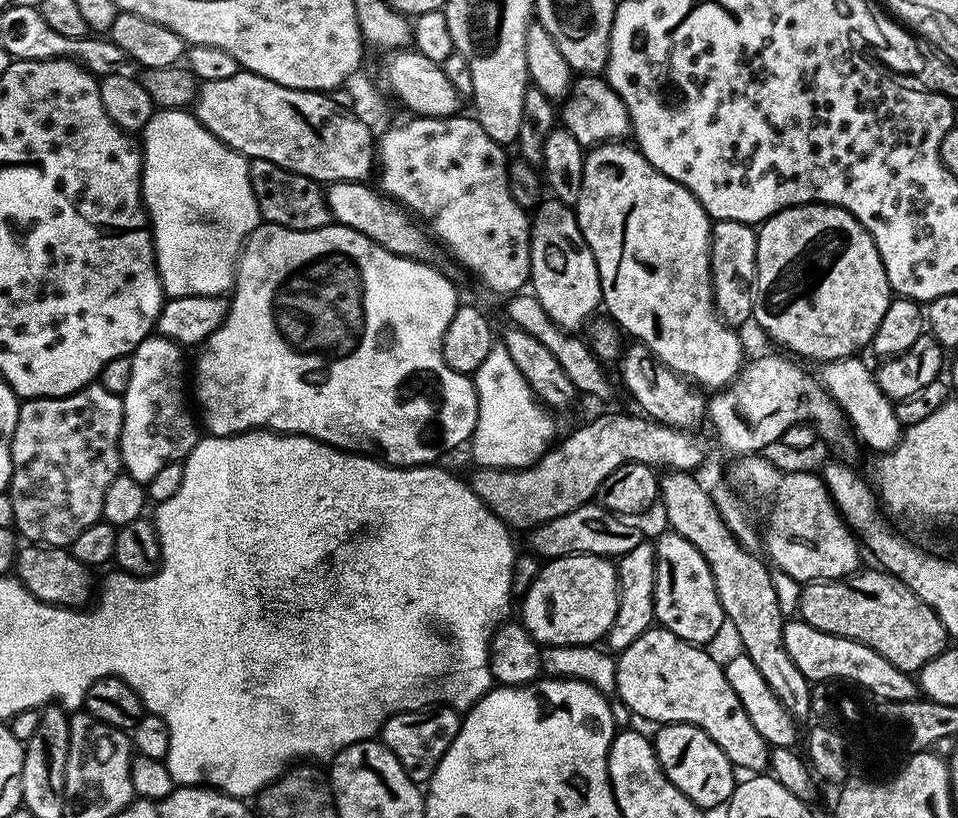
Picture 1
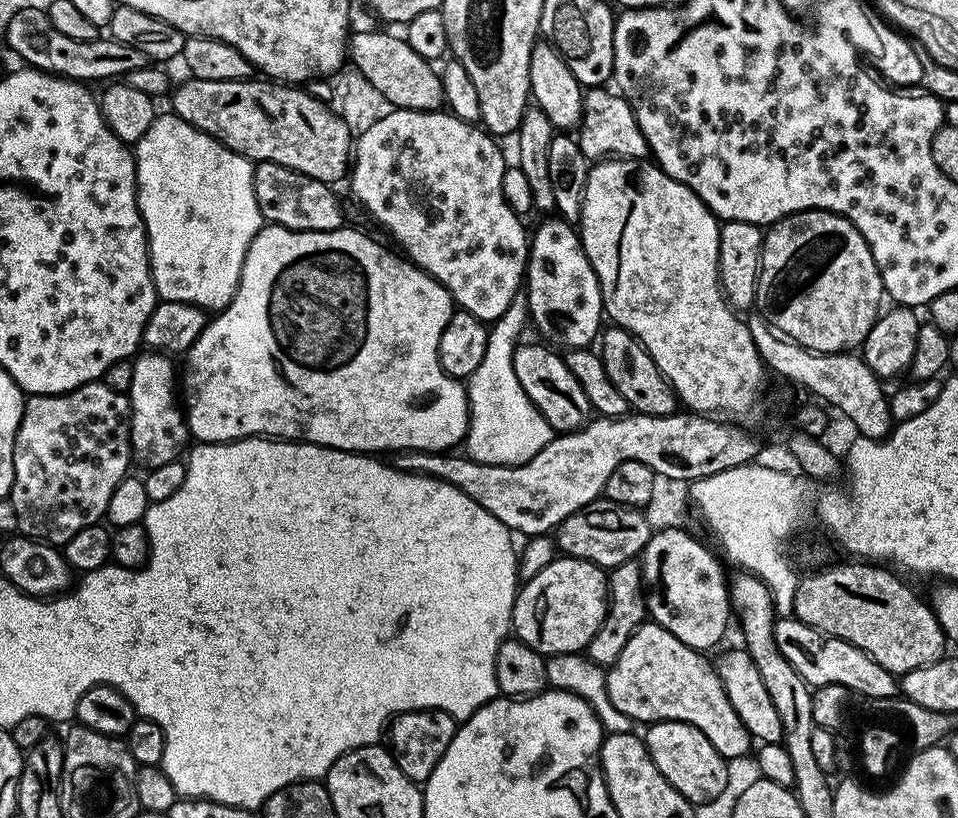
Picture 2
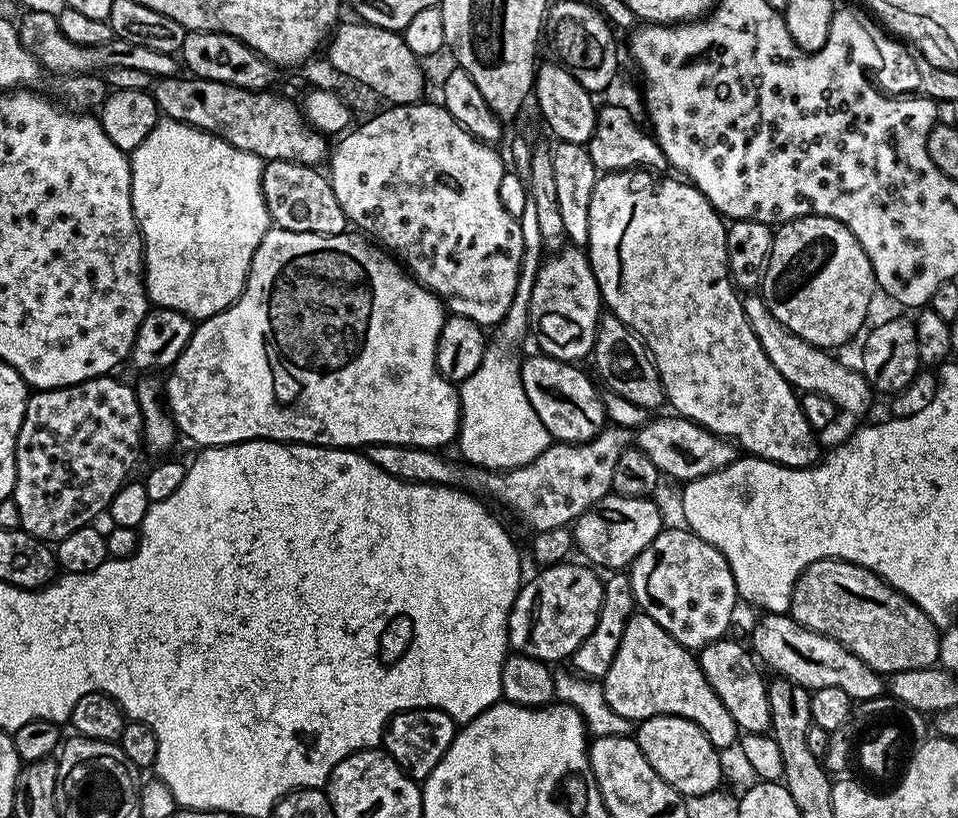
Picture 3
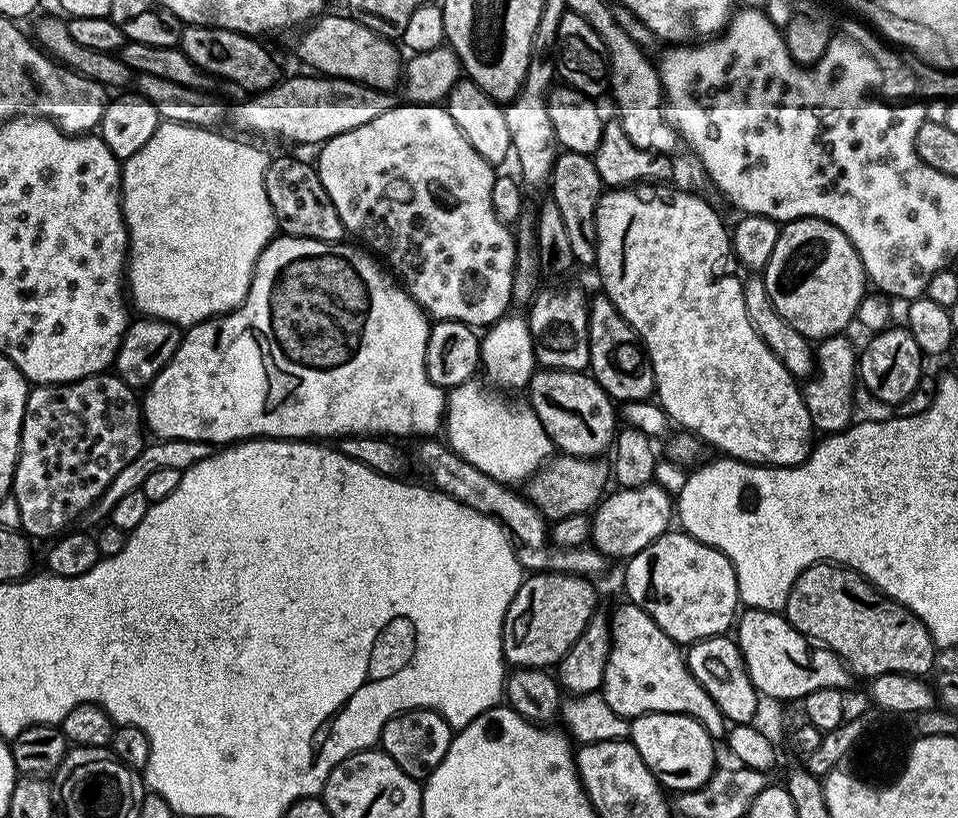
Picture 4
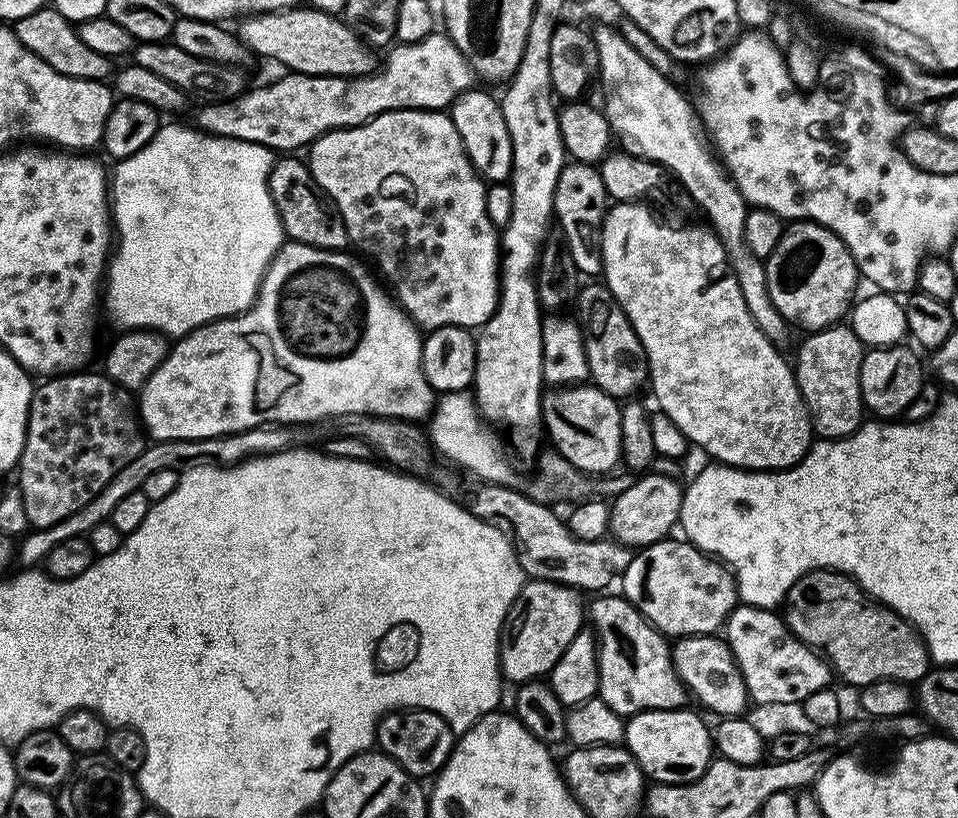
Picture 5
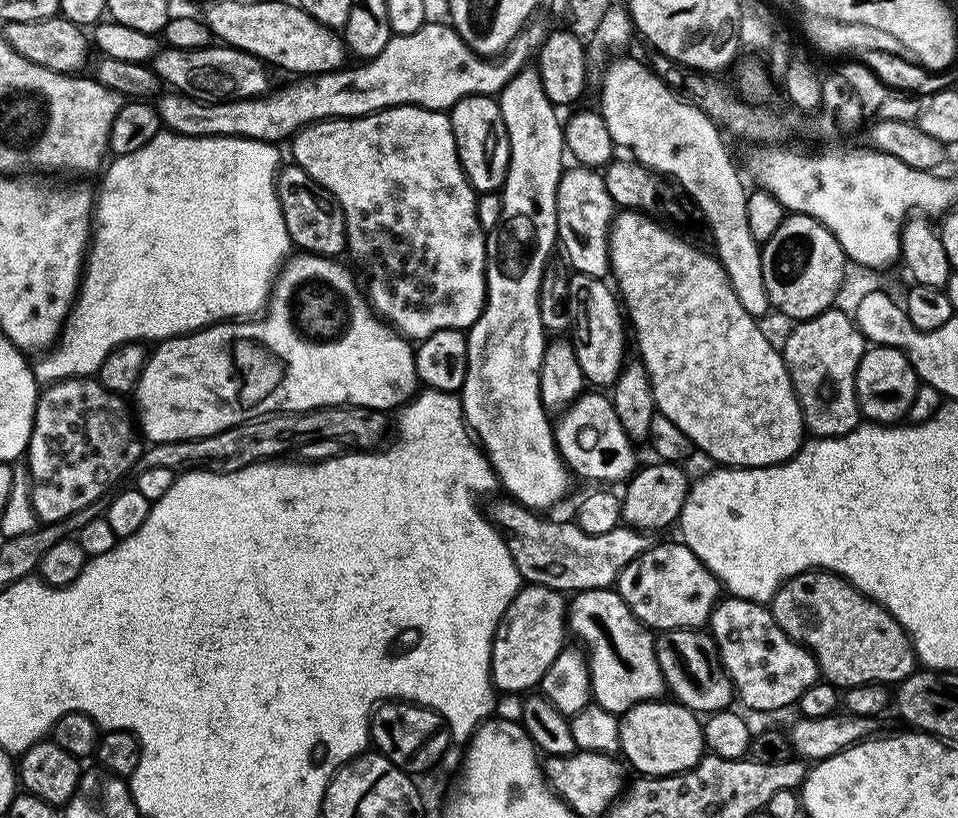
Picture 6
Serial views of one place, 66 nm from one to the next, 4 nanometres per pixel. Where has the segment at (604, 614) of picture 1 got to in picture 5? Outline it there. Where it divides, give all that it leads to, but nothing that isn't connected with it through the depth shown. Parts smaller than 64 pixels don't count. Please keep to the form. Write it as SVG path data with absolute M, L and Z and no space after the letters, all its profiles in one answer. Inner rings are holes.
M529 575L516 590L508 613L500 625L500 666L512 678L531 672L548 672L558 662L562 650L574 642L578 630L589 623L588 607L592 600L583 584L554 579L552 576Z

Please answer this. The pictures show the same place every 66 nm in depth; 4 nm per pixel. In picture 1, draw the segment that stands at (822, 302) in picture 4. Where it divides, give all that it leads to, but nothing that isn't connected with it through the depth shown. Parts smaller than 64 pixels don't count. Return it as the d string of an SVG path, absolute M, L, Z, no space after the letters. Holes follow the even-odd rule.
M796 204L793 208L783 208L781 212L775 212L769 220L759 225L756 233L756 285L754 285L752 320L770 339L777 340L784 348L789 348L784 350L791 353L793 357L803 358L805 361L827 362L863 353L863 348L867 349L871 345L874 330L878 330L878 322L882 322L892 299L894 293L892 287L888 285L884 263L878 254L878 246L874 238L870 238L867 230L844 208L835 208L832 204Z

